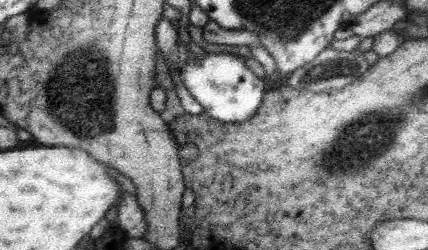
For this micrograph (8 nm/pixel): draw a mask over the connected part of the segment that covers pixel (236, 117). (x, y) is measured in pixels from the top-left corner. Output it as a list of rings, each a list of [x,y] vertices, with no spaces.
[[[222,51],[204,53],[202,58],[194,57],[192,61],[186,60],[180,71],[180,79],[208,117],[222,123],[238,123],[256,115],[265,95],[264,79],[256,77],[246,67],[243,58]]]

